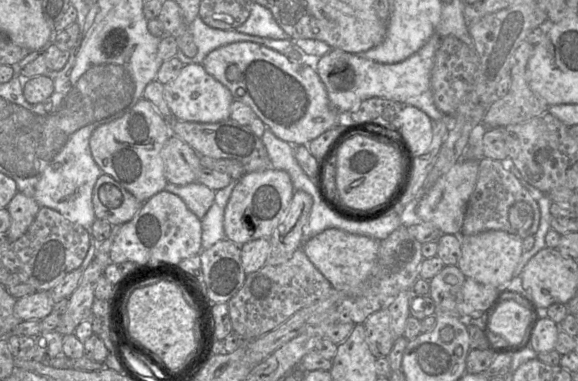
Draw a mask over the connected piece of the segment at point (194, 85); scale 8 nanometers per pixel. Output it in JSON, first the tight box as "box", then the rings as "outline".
{"box":[163,64,234,124],"outline":[[[202,64],[184,65],[179,74],[163,87],[165,101],[176,120],[210,124],[230,118],[230,108],[234,101],[232,94],[209,75]]]}

